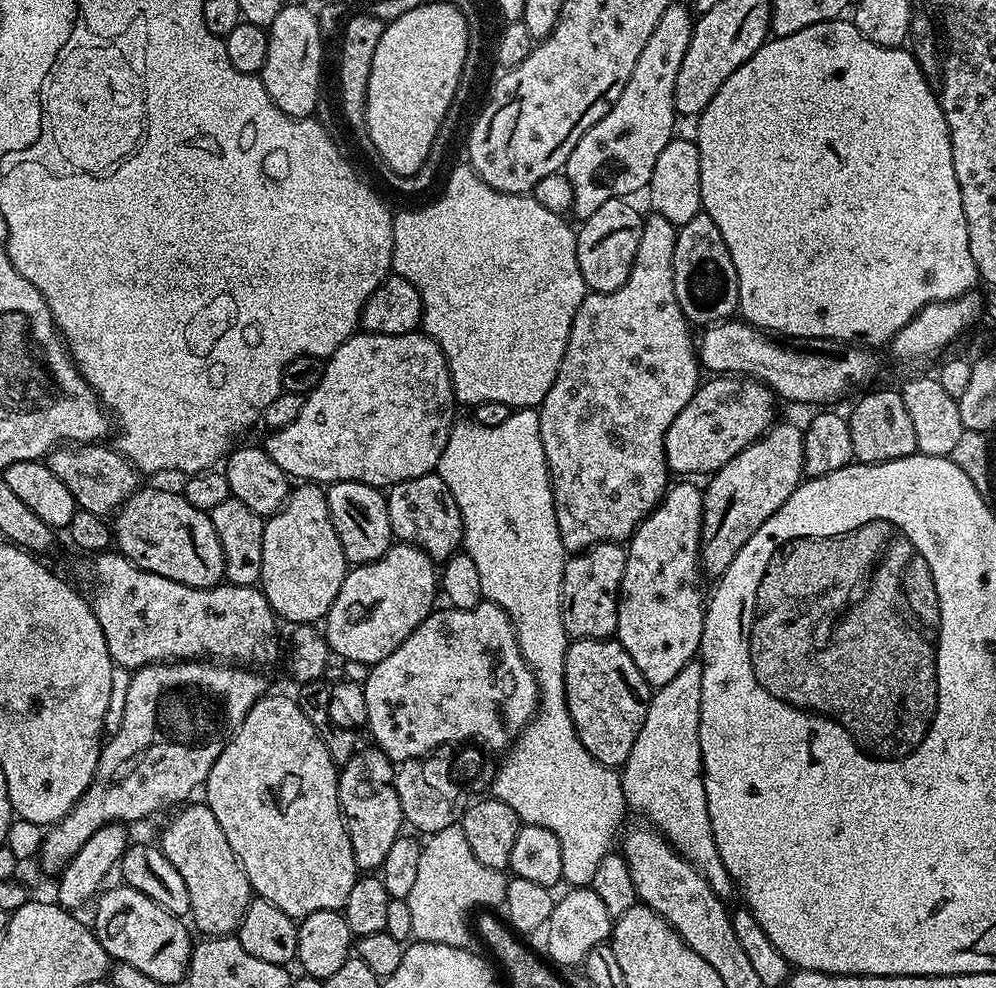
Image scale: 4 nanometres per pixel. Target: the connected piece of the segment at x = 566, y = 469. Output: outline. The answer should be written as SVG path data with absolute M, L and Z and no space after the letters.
M655 214L649 215L645 219L638 254L634 258L634 266L630 270L626 282L613 292L589 291L588 295L584 297L582 306L578 306L578 314L574 314L574 326L570 326L566 354L562 358L558 374L538 409L542 450L546 452L546 466L552 479L552 501L556 507L558 530L565 549L572 554L590 547L591 544L600 544L604 540L627 541L643 520L660 505L661 498L670 487L670 473L668 464L664 460L666 430L670 430L670 422L674 422L674 418L678 418L678 414L682 414L686 402L690 402L690 398L694 398L696 389L702 383L702 375L700 376L702 365L698 355L698 344L694 339L694 332L692 336L691 330L693 331L693 329L690 327L690 322L682 314L674 294L672 263L674 262L674 242L677 231L677 225L666 222L666 218Z

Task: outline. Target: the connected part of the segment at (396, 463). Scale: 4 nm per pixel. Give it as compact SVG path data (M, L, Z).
M417 330L410 334L374 334L373 332L357 331L338 350L334 350L332 356L327 357L324 365L324 373L313 392L307 393L302 406L302 414L290 422L290 426L278 428L267 433L268 441L262 444L265 452L282 466L282 470L289 478L296 482L311 482L321 486L336 484L339 480L350 482L366 482L366 486L374 486L381 490L387 490L398 482L406 482L410 478L422 478L426 474L435 472L438 466L438 458L442 458L442 450L446 450L446 442L450 438L450 430L454 423L458 401L452 393L452 379L448 373L448 363L442 354L442 350L436 343L425 336L423 331Z

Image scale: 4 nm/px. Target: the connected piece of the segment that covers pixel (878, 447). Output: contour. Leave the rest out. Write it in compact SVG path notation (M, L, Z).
M884 388L881 392L865 391L860 401L847 413L850 438L854 442L854 457L861 464L881 464L898 458L917 455L914 425L902 403L899 391Z

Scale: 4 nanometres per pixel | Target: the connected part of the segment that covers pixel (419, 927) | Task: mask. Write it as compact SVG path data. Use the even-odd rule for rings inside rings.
M459 823L429 835L423 841L418 878L407 899L413 923L411 935L417 941L468 948L468 928L470 932L470 917L477 911L475 908L479 904L503 905L508 882L509 877L501 869L482 866L474 858L474 850L470 850L470 842L466 842Z

